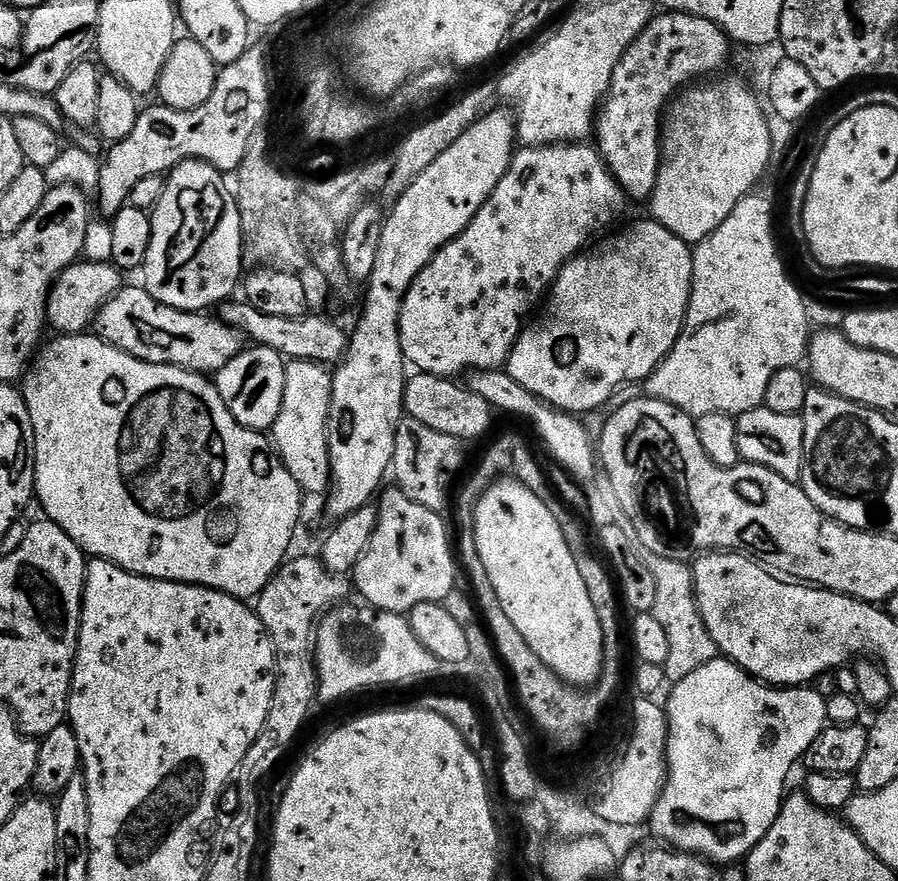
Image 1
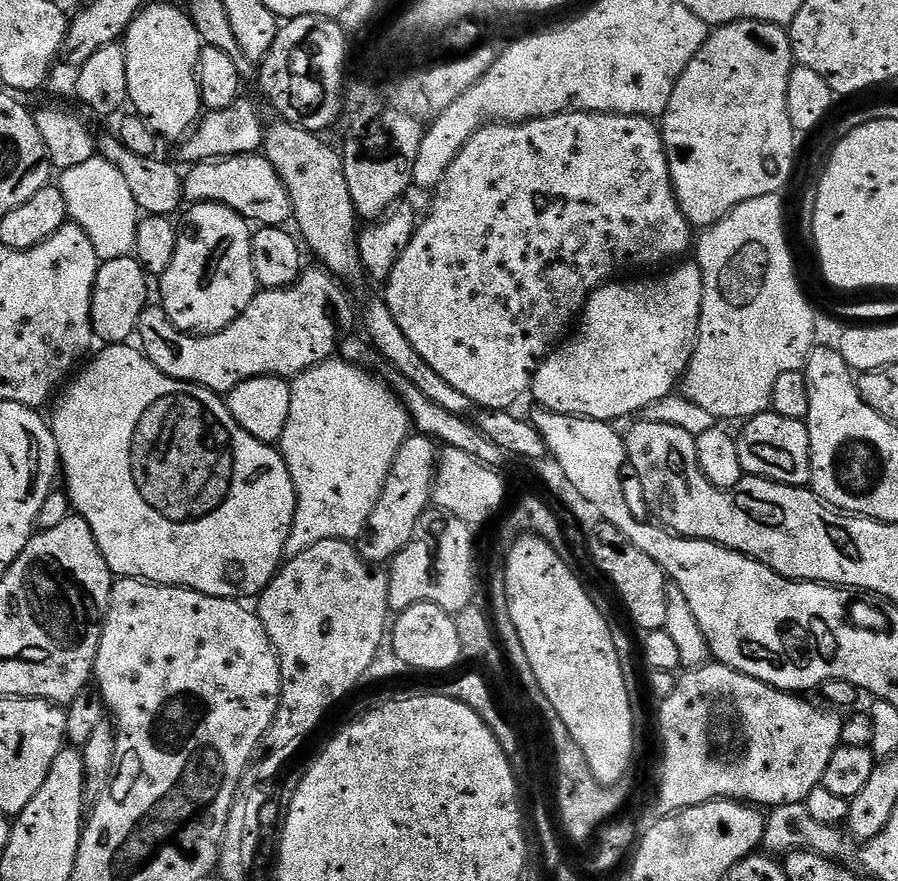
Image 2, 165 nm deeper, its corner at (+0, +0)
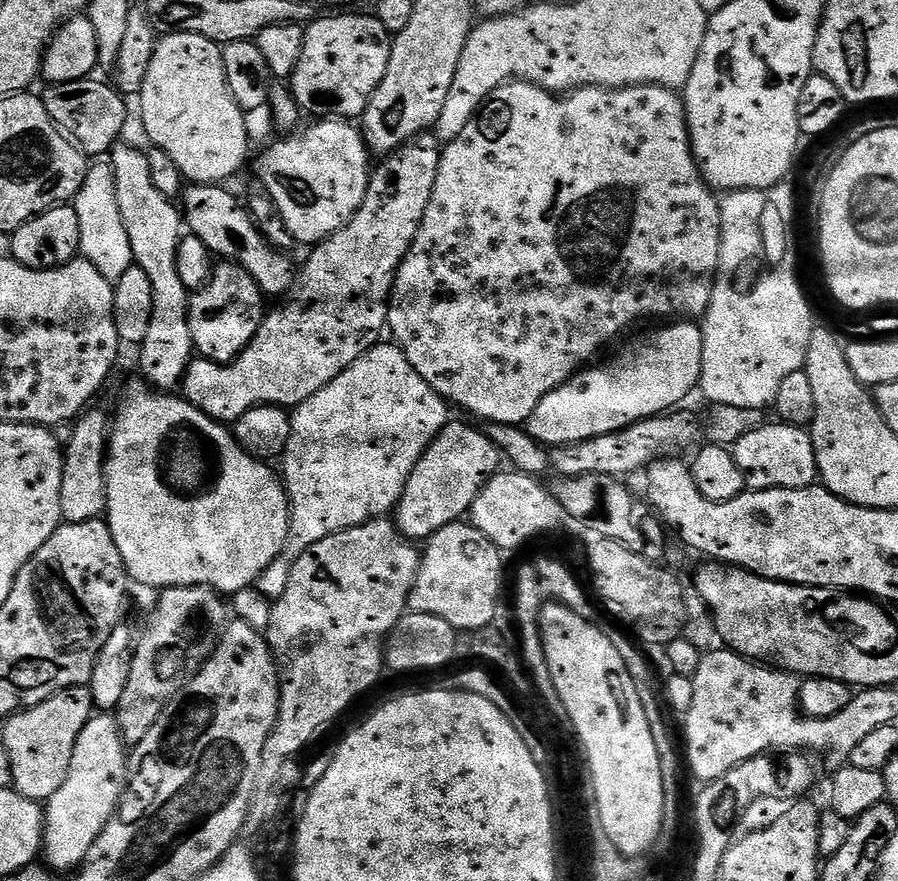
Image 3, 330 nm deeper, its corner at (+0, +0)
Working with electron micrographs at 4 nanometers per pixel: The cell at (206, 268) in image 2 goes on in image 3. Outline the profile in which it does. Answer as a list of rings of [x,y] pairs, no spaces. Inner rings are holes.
[[[220,262],[213,267],[211,276],[201,288],[191,293],[188,306],[188,325],[192,347],[203,359],[213,360],[215,364],[229,364],[238,354],[242,354],[244,347],[252,341],[254,334],[258,334],[258,326],[266,315],[266,297],[260,291],[258,282],[250,278],[250,274],[240,264]]]

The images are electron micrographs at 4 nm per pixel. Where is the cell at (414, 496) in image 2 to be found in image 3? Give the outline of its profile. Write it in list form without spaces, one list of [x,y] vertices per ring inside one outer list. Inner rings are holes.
[[[453,419],[432,439],[432,445],[427,448],[414,466],[394,509],[396,529],[410,542],[426,542],[434,533],[442,530],[442,526],[450,526],[463,521],[471,513],[474,498],[478,498],[478,494],[488,484],[490,477],[501,471],[501,468],[502,453],[494,446],[487,431],[480,429],[479,432],[478,429]]]

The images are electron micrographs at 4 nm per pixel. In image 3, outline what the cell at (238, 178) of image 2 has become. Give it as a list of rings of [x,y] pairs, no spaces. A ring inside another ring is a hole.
[[[320,118],[309,128],[301,127],[289,140],[280,140],[272,144],[256,160],[256,176],[260,179],[259,187],[268,196],[278,210],[282,222],[286,222],[286,230],[290,230],[293,241],[297,245],[315,246],[330,238],[362,206],[368,193],[368,177],[370,153],[364,143],[364,134],[356,128],[348,118]]]

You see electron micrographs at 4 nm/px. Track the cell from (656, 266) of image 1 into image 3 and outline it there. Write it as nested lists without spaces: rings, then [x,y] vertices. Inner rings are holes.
[[[668,322],[665,328],[656,328],[649,336],[644,336],[641,340],[633,342],[629,348],[624,348],[617,354],[613,360],[608,360],[605,364],[601,362],[593,363],[591,366],[585,366],[571,376],[562,386],[558,386],[550,394],[546,394],[546,398],[542,398],[542,402],[538,402],[538,406],[534,406],[534,414],[530,414],[526,431],[538,441],[542,446],[555,446],[557,444],[580,444],[583,440],[589,440],[595,436],[605,436],[611,432],[621,432],[624,428],[629,428],[631,424],[637,424],[639,420],[649,420],[651,416],[662,416],[673,411],[675,404],[680,404],[693,391],[697,391],[700,375],[702,374],[702,338],[704,333],[701,325],[696,322]]]

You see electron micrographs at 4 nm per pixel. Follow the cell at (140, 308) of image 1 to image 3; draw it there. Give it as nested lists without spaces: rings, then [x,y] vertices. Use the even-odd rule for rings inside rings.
[[[425,130],[420,135],[415,136],[413,140],[407,140],[397,152],[392,152],[390,155],[383,157],[379,161],[380,165],[377,168],[375,165],[374,171],[368,177],[368,193],[362,202],[362,206],[352,215],[350,222],[346,222],[346,226],[342,226],[333,236],[326,238],[309,251],[312,253],[309,254],[308,261],[304,264],[304,269],[301,272],[299,269],[286,299],[280,302],[285,302],[285,304],[278,305],[273,312],[271,309],[265,315],[263,322],[258,326],[258,334],[254,334],[254,338],[244,347],[242,354],[238,354],[238,358],[234,358],[229,364],[215,364],[213,360],[203,358],[193,359],[182,381],[184,399],[190,401],[198,410],[202,410],[202,414],[214,418],[220,424],[229,426],[235,425],[236,420],[242,418],[242,414],[246,414],[263,404],[274,404],[277,408],[291,410],[297,408],[302,402],[306,402],[306,398],[318,394],[318,390],[322,390],[322,386],[326,386],[334,378],[338,378],[338,374],[342,374],[342,370],[346,366],[354,363],[360,357],[361,352],[371,348],[373,344],[381,343],[383,336],[380,335],[385,335],[388,323],[388,306],[392,294],[392,284],[396,280],[400,264],[406,258],[406,254],[418,234],[418,226],[422,226],[422,218],[426,214],[426,206],[430,206],[430,194],[434,194],[434,182],[438,182],[441,151],[442,145],[440,141],[436,139],[431,131]]]

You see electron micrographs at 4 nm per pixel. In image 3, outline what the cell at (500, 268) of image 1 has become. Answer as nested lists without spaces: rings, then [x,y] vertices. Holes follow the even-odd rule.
[[[509,82],[501,88],[496,88],[488,95],[487,100],[466,122],[466,130],[458,134],[449,144],[443,145],[438,166],[438,182],[434,182],[434,194],[430,194],[430,206],[426,206],[426,214],[422,218],[422,226],[418,226],[418,234],[400,264],[396,280],[392,284],[392,294],[388,306],[387,331],[392,332],[391,339],[406,354],[410,366],[418,370],[418,374],[429,386],[449,405],[457,404],[465,408],[472,416],[484,420],[488,424],[519,424],[527,425],[530,414],[534,414],[534,406],[546,398],[558,386],[562,386],[571,376],[575,376],[581,368],[591,365],[596,356],[611,340],[616,340],[631,324],[639,320],[652,320],[655,316],[664,318],[700,318],[710,306],[710,298],[716,281],[718,270],[718,254],[720,253],[720,200],[717,193],[708,187],[700,174],[700,167],[692,157],[692,142],[688,138],[688,123],[684,113],[684,101],[679,91],[670,88],[660,88],[656,84],[639,84],[633,88],[573,88],[570,94],[561,98],[557,93],[547,92],[536,84]]]

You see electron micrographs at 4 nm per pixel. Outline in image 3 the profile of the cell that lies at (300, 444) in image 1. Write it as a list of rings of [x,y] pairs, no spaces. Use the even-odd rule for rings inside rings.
[[[392,342],[373,344],[371,348],[361,352],[360,357],[354,363],[346,366],[342,370],[342,374],[338,374],[338,378],[334,378],[326,386],[322,386],[322,390],[318,390],[318,394],[306,398],[306,402],[302,402],[297,408],[291,409],[290,438],[286,442],[286,450],[282,457],[282,463],[284,463],[282,483],[285,492],[288,494],[288,537],[284,543],[284,549],[278,554],[278,558],[274,558],[274,562],[270,562],[270,566],[266,566],[266,570],[262,570],[262,574],[256,580],[254,585],[256,591],[261,592],[268,600],[276,601],[286,586],[294,562],[302,553],[310,550],[310,546],[314,546],[314,542],[322,542],[322,538],[326,538],[330,534],[350,530],[354,526],[365,524],[368,520],[387,517],[400,500],[402,490],[406,486],[414,466],[422,458],[422,454],[427,448],[432,445],[432,439],[450,422],[448,411],[450,411],[449,405],[421,378],[418,370],[414,370],[414,366],[410,366],[404,351]]]

